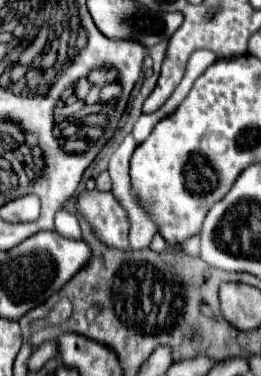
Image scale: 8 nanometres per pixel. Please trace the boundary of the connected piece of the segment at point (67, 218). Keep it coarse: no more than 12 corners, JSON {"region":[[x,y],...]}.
{"region":[[61,209],[55,215],[55,231],[81,239],[81,227],[73,213]]}

